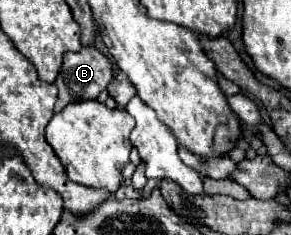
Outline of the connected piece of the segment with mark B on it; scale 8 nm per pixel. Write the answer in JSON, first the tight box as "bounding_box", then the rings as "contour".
{"bounding_box":[55,47,113,113],"contour":[[[83,47],[77,53],[67,51],[59,77],[55,79],[55,85],[59,87],[55,113],[73,101],[95,99],[111,79],[113,63],[97,47]]]}

